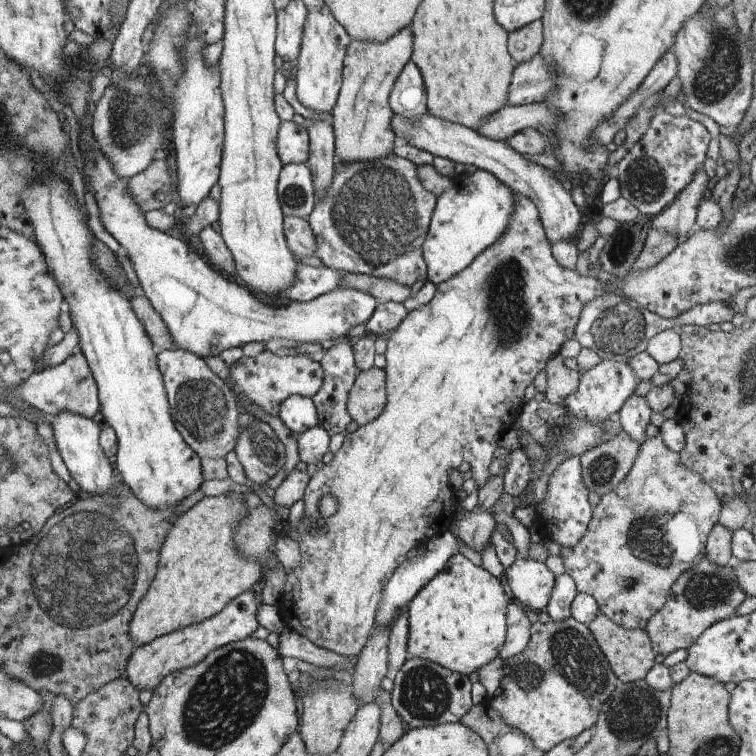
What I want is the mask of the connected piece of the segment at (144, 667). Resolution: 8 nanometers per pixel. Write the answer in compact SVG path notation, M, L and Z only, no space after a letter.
M247 590L236 599L231 600L223 611L214 616L174 632L159 636L151 643L135 648L127 663L126 676L137 689L153 691L172 672L196 666L206 659L212 651L224 645L235 643L245 638L255 636L259 631L259 608L262 606L257 590Z

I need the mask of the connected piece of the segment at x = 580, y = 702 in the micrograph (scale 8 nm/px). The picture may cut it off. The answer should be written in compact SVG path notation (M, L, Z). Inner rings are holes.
M572 616L560 622L531 624L530 634L528 646L520 654L503 661L500 686L487 703L500 712L508 726L528 734L534 748L540 748L545 753L551 751L556 744L575 738L588 728L593 729L600 714L600 706L612 696L618 680L590 628Z

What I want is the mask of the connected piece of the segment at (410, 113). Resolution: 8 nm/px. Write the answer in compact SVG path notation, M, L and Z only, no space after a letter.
M409 62L399 75L390 96L394 116L404 116L410 120L427 114L426 88L420 69Z

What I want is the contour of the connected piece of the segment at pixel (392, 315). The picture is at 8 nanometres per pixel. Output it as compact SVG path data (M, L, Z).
M383 302L375 308L374 314L365 323L366 333L377 336L388 336L407 318L408 310L403 303Z

